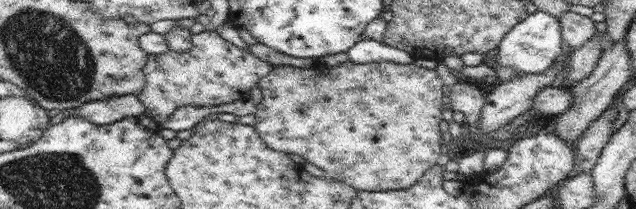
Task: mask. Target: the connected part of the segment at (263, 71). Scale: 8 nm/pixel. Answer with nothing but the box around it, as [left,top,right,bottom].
[136,31,272,125]

